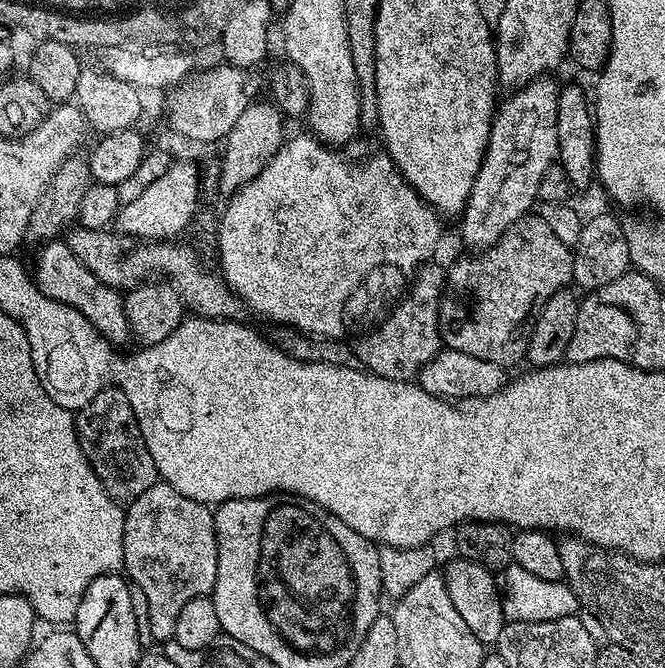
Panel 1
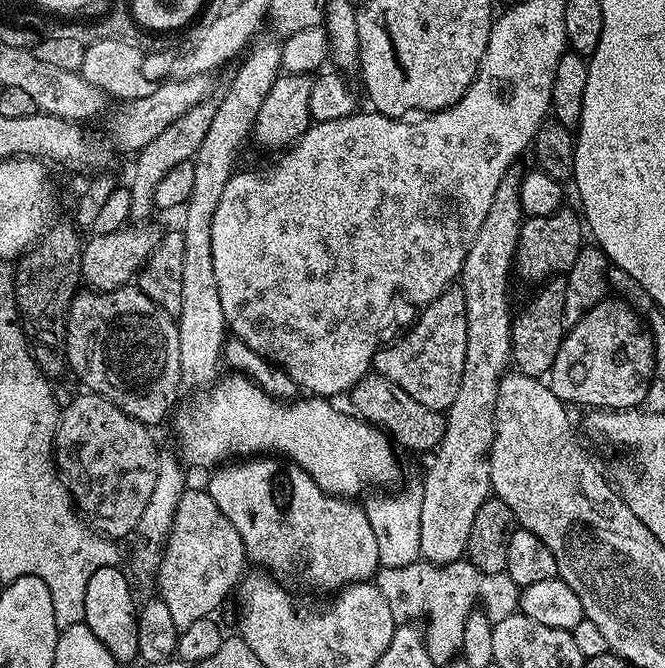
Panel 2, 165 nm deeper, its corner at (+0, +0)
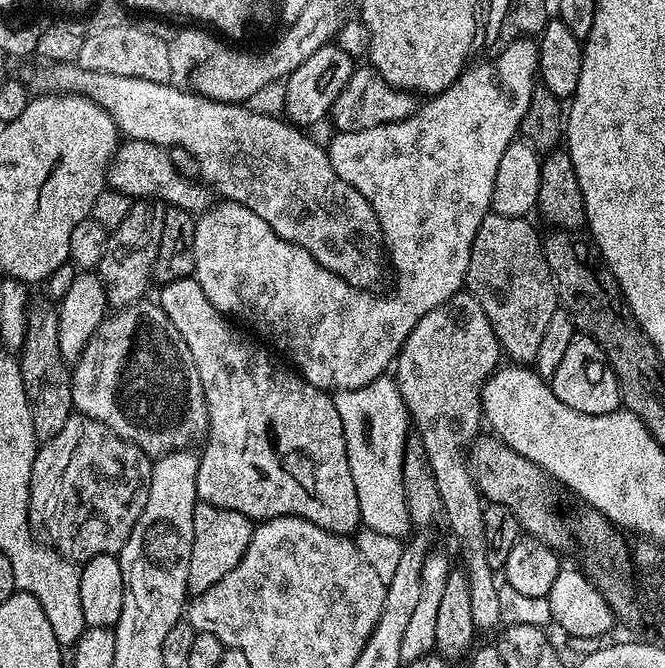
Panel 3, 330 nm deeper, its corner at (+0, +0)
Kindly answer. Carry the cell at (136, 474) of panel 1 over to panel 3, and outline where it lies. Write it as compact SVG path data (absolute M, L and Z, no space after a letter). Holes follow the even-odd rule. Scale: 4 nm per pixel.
M73 414L66 426L37 447L30 474L28 522L33 533L45 536L47 543L66 560L83 562L95 556L116 556L126 546L134 522L146 506L153 461L136 444L122 439L114 430L89 416Z

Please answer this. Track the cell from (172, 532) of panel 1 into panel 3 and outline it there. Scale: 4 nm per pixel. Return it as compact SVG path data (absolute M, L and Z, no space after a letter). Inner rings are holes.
M203 502L194 506L194 546L190 550L189 593L199 594L210 590L214 582L222 582L222 578L226 578L226 574L230 574L230 570L242 562L242 554L246 554L246 546L250 546L253 527L253 521L234 510Z

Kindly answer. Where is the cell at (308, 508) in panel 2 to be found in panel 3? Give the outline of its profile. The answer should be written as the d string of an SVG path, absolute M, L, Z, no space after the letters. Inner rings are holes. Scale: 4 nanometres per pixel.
M192 276L165 284L159 290L160 309L170 322L174 322L186 346L190 346L208 407L206 443L204 452L199 453L197 497L205 504L234 510L253 522L273 520L279 516L301 516L314 522L314 526L322 526L322 530L351 537L361 527L358 490L354 490L354 478L350 478L344 427L342 418L338 418L335 399L324 389L306 382L291 367L283 363L280 365L275 360L277 357L263 343L245 334L214 307Z

